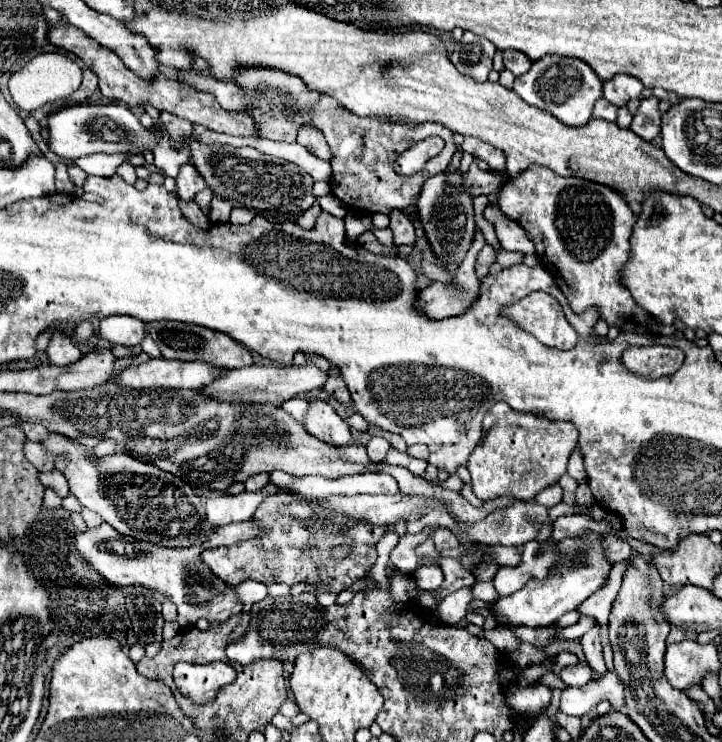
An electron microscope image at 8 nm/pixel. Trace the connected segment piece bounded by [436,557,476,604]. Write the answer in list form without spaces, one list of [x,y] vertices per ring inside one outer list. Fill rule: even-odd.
[[[442,557],[442,571],[444,571],[444,583],[438,590],[436,595],[437,604],[448,595],[448,593],[454,593],[458,589],[464,589],[464,587],[472,587],[476,583],[476,577],[474,573],[468,573],[456,559],[452,557]]]

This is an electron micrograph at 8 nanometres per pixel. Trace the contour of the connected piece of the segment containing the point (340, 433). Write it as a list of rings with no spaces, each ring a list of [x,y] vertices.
[[[312,399],[306,415],[306,431],[320,441],[328,441],[328,445],[350,445],[352,435],[350,427],[338,417],[338,413],[326,403]]]

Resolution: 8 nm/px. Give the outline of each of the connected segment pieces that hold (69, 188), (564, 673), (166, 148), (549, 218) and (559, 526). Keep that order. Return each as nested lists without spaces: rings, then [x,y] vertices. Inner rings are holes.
[[[64,165],[56,167],[56,191],[60,191],[60,193],[72,193],[74,191],[74,183],[68,177],[68,171]]]
[[[578,663],[574,667],[564,667],[560,671],[560,679],[568,685],[568,687],[582,687],[592,679],[592,669],[588,663]]]
[[[164,133],[162,143],[154,149],[154,165],[156,165],[158,169],[162,169],[168,177],[174,177],[174,179],[176,179],[178,169],[188,161],[190,153],[188,153],[188,149],[180,149],[180,151],[172,149],[170,143],[168,143],[168,137],[170,137],[170,135]]]
[[[530,165],[530,169],[524,169],[502,185],[498,207],[504,215],[520,223],[534,241],[542,265],[556,275],[556,285],[568,297],[574,313],[582,313],[594,305],[608,325],[616,325],[618,319],[618,325],[624,331],[648,335],[676,333],[674,327],[656,327],[652,315],[636,305],[630,291],[622,285],[622,267],[628,261],[628,239],[634,229],[634,213],[628,209],[630,205],[626,203],[624,193],[588,179],[560,177],[546,167]]]
[[[564,515],[564,517],[558,517],[552,525],[552,537],[554,541],[560,541],[564,537],[576,537],[576,535],[582,535],[584,531],[596,531],[600,535],[608,535],[610,533],[610,525],[606,525],[606,521],[602,523],[596,523],[584,515]]]

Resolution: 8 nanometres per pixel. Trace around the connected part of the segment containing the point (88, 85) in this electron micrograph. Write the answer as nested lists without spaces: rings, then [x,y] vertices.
[[[78,63],[78,65],[80,65],[82,71],[84,71],[82,85],[80,85],[80,89],[74,93],[72,103],[60,103],[60,107],[64,107],[64,105],[80,105],[80,103],[84,103],[84,101],[96,91],[96,87],[98,87],[98,77],[96,77],[96,73],[90,71],[90,69],[86,69],[86,65],[82,65],[82,63]]]

